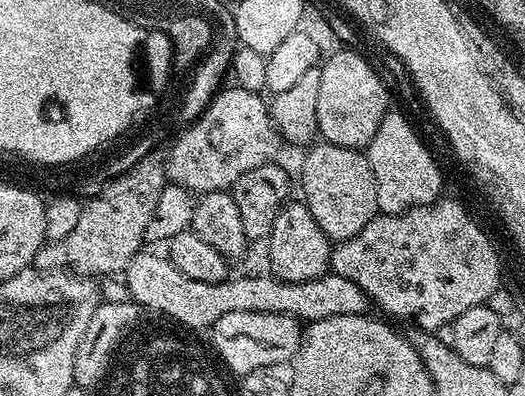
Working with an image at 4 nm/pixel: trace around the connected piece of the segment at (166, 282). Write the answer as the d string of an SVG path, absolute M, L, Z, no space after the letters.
M142 250L135 254L135 258L131 258L123 273L123 281L130 290L132 303L142 309L150 308L161 316L170 316L185 328L212 329L213 324L223 318L223 314L232 312L274 312L295 316L302 322L312 322L343 314L364 316L371 308L368 294L355 286L351 278L343 278L334 271L307 282L278 280L272 274L239 276L238 280L230 278L218 284L195 282L195 278L187 278L187 274L175 270L168 255L161 253L160 256L157 252Z

